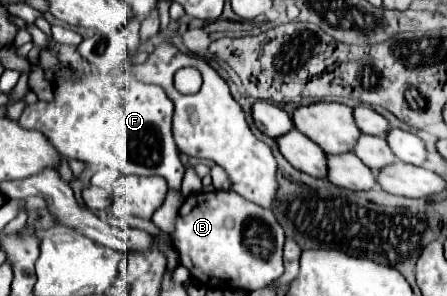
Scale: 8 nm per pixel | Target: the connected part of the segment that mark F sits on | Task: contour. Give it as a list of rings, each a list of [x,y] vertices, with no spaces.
[[[137,18],[129,20],[127,26],[115,30],[113,34],[107,34],[107,36],[95,34],[93,38],[85,38],[79,44],[79,52],[97,70],[91,74],[77,76],[77,80],[59,80],[55,84],[55,98],[51,102],[39,100],[31,106],[25,106],[17,122],[23,128],[33,128],[33,130],[43,132],[51,140],[51,144],[59,150],[59,154],[63,154],[65,158],[77,158],[91,166],[117,168],[123,174],[161,176],[167,180],[169,190],[181,190],[185,168],[179,160],[179,150],[171,134],[173,102],[167,98],[161,86],[137,82],[133,76],[129,76],[125,70],[119,68],[123,64],[129,64],[129,58],[137,54],[137,46],[139,46],[139,20]]]

